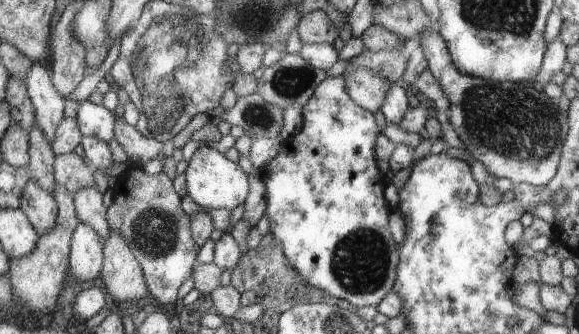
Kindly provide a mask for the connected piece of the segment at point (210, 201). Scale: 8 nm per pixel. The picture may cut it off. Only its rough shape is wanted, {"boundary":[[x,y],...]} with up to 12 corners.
{"boundary":[[205,144],[184,176],[189,197],[233,211],[250,192],[247,174]]}

